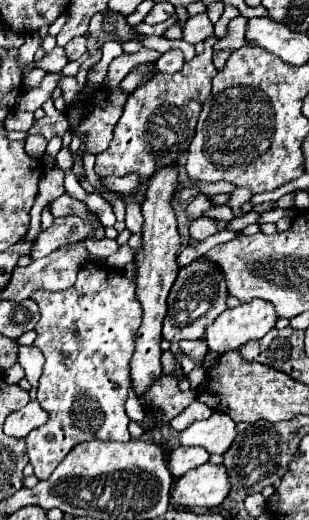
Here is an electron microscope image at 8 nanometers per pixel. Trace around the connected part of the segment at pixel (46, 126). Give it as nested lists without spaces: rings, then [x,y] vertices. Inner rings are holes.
[[[52,99],[46,101],[42,105],[42,109],[46,111],[46,117],[41,120],[34,121],[34,125],[30,127],[28,135],[44,135],[46,139],[52,139],[52,135],[64,135],[68,131],[68,120],[66,115],[60,115],[60,112],[56,110]]]

